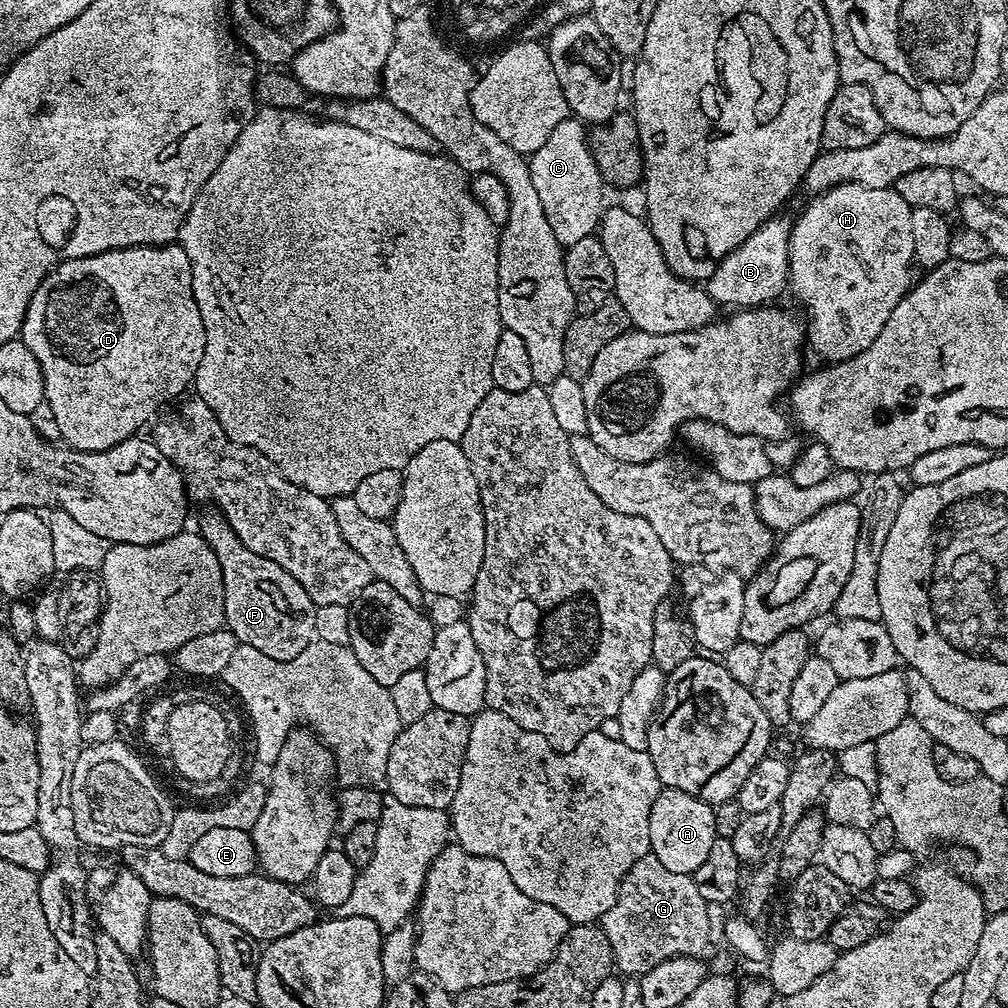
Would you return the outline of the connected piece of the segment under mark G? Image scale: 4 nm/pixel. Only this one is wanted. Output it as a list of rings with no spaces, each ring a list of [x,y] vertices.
[[[644,856],[620,883],[614,906],[610,906],[602,921],[604,934],[612,951],[615,971],[625,972],[620,974],[628,978],[639,978],[650,971],[654,964],[660,964],[663,960],[679,956],[703,957],[703,952],[708,948],[708,939],[712,936],[712,920],[708,917],[708,912],[710,905],[704,901],[702,894],[698,894],[698,886],[691,876],[674,874],[666,870],[666,866],[662,866],[656,856]]]

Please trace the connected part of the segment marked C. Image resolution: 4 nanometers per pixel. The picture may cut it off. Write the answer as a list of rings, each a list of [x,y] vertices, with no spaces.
[[[567,118],[560,122],[546,142],[532,153],[528,165],[542,210],[550,221],[550,230],[554,230],[554,238],[558,238],[562,246],[578,242],[599,229],[600,217],[604,215],[606,207],[606,181],[592,157],[590,132],[583,120]]]

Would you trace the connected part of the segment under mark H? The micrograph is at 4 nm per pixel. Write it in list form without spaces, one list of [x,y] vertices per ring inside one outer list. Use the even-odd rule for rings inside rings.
[[[839,184],[826,191],[813,195],[812,201],[804,208],[804,213],[800,217],[795,217],[792,225],[792,237],[790,238],[790,254],[788,255],[788,275],[790,277],[791,291],[796,291],[798,299],[804,303],[804,308],[808,311],[810,328],[810,348],[820,356],[825,356],[825,361],[835,362],[838,360],[849,360],[862,350],[866,350],[882,334],[890,314],[894,314],[894,306],[902,302],[902,298],[910,291],[910,285],[913,283],[912,268],[914,269],[914,233],[910,227],[910,214],[912,205],[907,204],[896,192],[895,187],[891,188],[871,188],[865,184]]]

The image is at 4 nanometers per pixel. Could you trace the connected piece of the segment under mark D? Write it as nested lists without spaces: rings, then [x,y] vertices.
[[[178,242],[154,248],[119,248],[86,258],[74,260],[61,259],[60,263],[49,272],[48,276],[34,290],[28,309],[24,315],[24,325],[20,327],[19,339],[29,348],[30,354],[41,368],[44,379],[44,401],[46,409],[52,415],[56,428],[67,447],[78,452],[105,452],[118,442],[131,440],[136,432],[163,404],[176,400],[184,391],[193,387],[198,370],[198,362],[204,353],[204,327],[196,315],[196,303],[192,297],[192,275],[188,273],[186,250]]]

